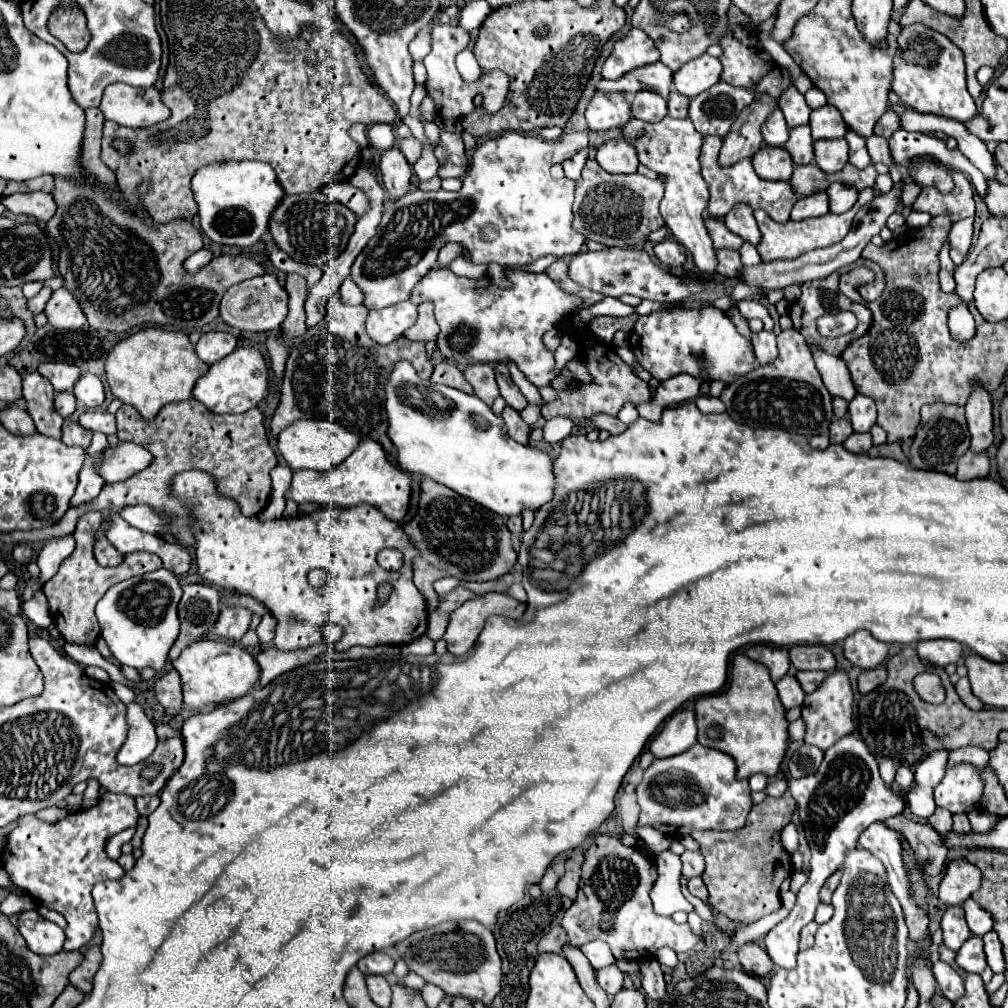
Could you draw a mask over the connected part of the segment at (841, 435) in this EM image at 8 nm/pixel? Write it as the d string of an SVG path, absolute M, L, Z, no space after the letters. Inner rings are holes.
M847 416L839 418L839 420L833 420L829 430L831 430L831 444L843 444L843 440L849 434L853 434L853 428L851 428L851 422L849 422Z

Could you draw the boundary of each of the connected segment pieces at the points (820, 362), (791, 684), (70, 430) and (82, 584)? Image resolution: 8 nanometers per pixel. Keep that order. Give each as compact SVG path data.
M807 340L807 346L809 346L809 350L811 350L813 358L815 358L817 370L821 374L823 384L827 386L829 394L831 396L839 396L839 398L849 402L857 392L853 388L853 382L851 382L851 376L849 376L849 370L845 366L843 358L827 354L819 346L815 346L813 340Z
M787 674L785 678L781 678L775 686L779 690L779 698L781 698L781 704L785 706L785 710L791 710L791 708L801 706L803 698L805 698L805 692L801 690L801 686L793 678L793 674Z
M65 422L63 424L63 438L61 438L63 444L81 446L85 450L85 448L89 448L91 438L93 438L93 432L85 430L81 424L77 424L77 422Z
M103 510L103 512L83 514L77 520L77 528L73 532L73 536L77 540L75 552L69 558L63 560L63 564L59 566L59 572L43 586L43 592L49 600L49 610L51 610L51 616L53 616L53 624L59 628L61 636L67 642L95 644L97 638L99 638L99 622L97 622L97 616L95 616L95 604L101 600L101 596L117 582L123 582L123 580L129 580L133 576L139 576L139 574L161 568L161 560L155 554L127 554L123 558L123 562L115 568L99 566L95 556L93 556L95 532L109 518L111 518L111 512Z

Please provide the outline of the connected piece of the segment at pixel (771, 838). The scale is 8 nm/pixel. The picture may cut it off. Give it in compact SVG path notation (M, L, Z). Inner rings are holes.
M787 794L781 798L765 798L761 804L753 804L747 816L747 824L741 830L693 832L693 838L699 842L701 854L707 862L703 882L709 890L709 904L719 914L751 924L781 908L779 886L785 876L793 874L791 856L781 846L781 830L791 822L795 806L795 800Z

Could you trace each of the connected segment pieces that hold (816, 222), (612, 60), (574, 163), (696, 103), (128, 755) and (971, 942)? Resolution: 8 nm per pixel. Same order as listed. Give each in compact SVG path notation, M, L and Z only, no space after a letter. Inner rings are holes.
M873 188L861 190L861 192L859 192L859 200L857 200L855 206L853 206L849 212L845 212L845 214L831 214L831 212L829 212L829 214L819 216L819 218L807 218L807 220L801 220L801 222L789 220L789 222L785 222L785 224L779 224L779 222L771 220L771 218L767 216L767 212L763 212L763 210L755 210L755 220L757 220L759 230L761 230L761 234L763 234L761 244L757 246L757 252L761 254L763 262L775 262L775 260L793 260L793 258L797 258L797 256L801 256L801 254L805 254L805 252L809 252L809 250L833 246L833 244L837 244L837 242L841 242L841 240L845 238L845 234L851 230L851 224L853 224L853 218L855 218L855 214L857 214L857 210L859 210L863 204L871 202L873 196L875 196Z
M633 28L625 38L621 38L615 44L611 56L605 60L601 74L607 80L617 80L625 72L653 64L657 60L659 60L659 50L655 48L653 40L647 38L641 30Z
M585 148L585 150L581 150L581 152L578 152L572 158L569 158L562 163L565 176L569 178L569 180L577 180L577 178L581 176L581 172L585 166L586 161L587 148Z
M719 80L709 90L701 92L691 100L689 120L697 128L697 132L725 136L739 116L739 112L751 104L755 98L755 86L739 88L727 86L727 82Z
M137 702L127 706L127 722L129 736L117 754L117 762L123 766L135 766L145 762L153 754L157 746L157 734L143 706Z
M971 936L959 950L957 950L957 966L961 966L965 972L977 972L981 974L987 968L985 952L983 952L983 940L979 936Z

